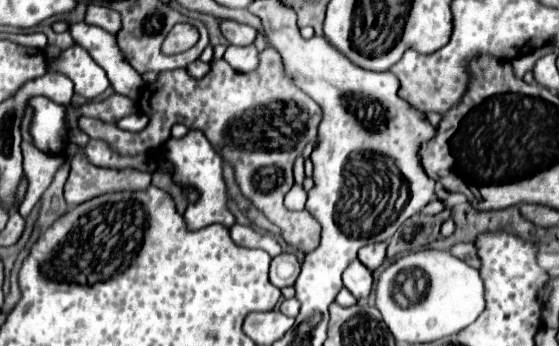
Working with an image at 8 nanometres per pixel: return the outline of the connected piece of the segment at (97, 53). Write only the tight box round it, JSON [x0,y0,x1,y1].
[69,22,144,100]

